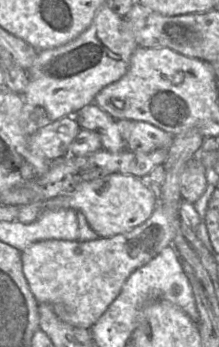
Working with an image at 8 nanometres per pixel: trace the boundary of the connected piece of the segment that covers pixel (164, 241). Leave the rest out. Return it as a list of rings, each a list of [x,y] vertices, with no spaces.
[[[161,202],[151,216],[128,232],[91,241],[43,240],[21,252],[22,268],[38,303],[49,304],[59,319],[74,327],[91,329],[119,295],[126,279],[172,244],[171,212]]]

